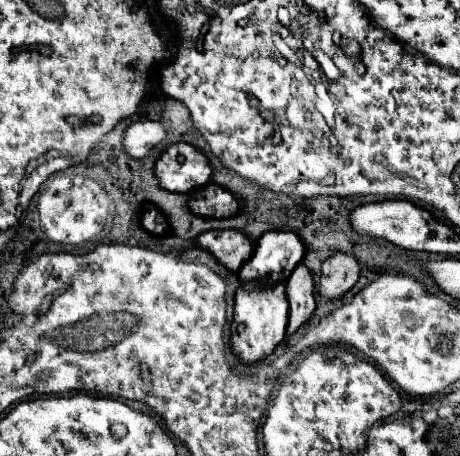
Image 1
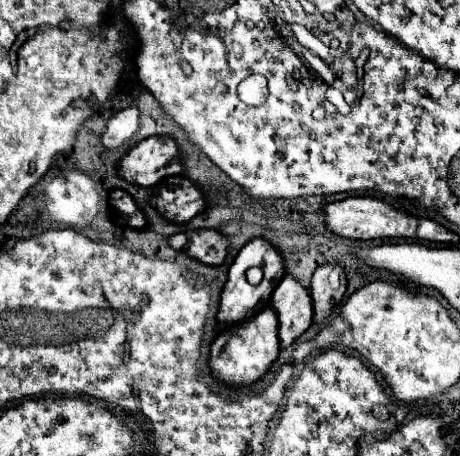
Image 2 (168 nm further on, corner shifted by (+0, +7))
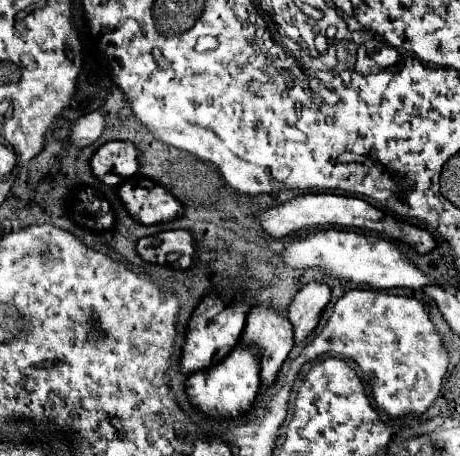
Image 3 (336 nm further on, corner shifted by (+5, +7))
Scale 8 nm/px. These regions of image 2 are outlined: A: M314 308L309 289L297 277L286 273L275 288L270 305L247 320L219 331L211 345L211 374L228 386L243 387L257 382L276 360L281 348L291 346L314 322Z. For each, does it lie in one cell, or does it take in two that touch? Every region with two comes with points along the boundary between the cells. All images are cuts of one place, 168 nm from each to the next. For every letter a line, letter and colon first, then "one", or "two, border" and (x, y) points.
A: two, border (270, 305), (277, 316), (277, 337), (281, 347)

